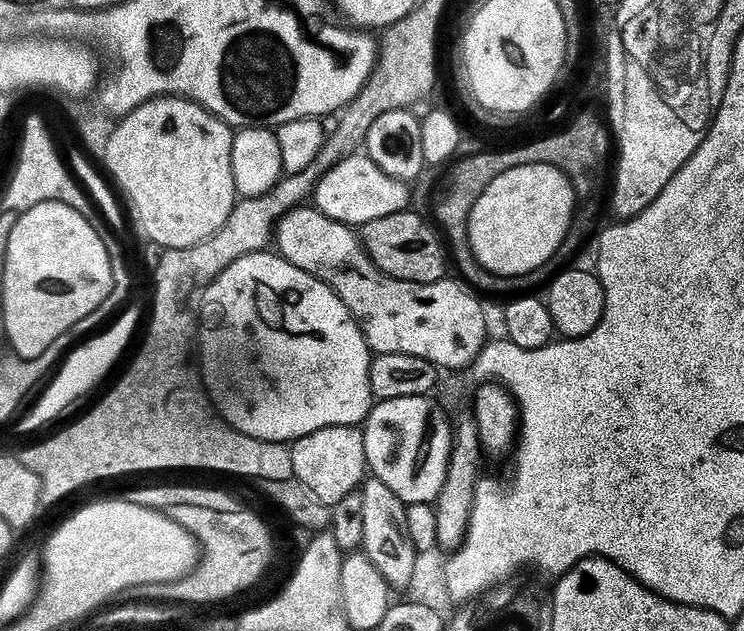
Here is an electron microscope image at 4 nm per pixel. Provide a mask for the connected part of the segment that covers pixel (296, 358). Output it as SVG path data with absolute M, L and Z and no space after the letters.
M265 250L251 252L230 262L230 266L226 266L217 276L211 277L207 283L209 284L205 286L204 292L208 295L208 301L204 304L204 312L208 315L208 329L205 330L204 341L200 344L201 354L208 359L208 365L204 368L204 380L208 383L208 392L212 395L213 402L220 407L219 415L231 427L259 440L293 442L324 427L359 425L367 418L374 403L368 377L370 349L359 323L352 317L342 298L338 298L338 294L334 294L334 290L326 286L326 282L306 274L306 270L294 266L275 251Z

